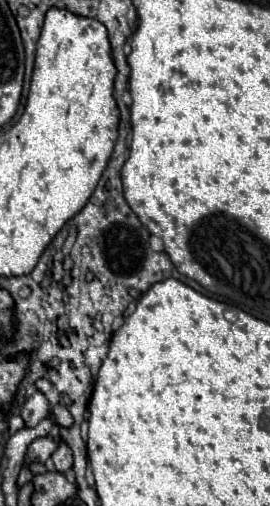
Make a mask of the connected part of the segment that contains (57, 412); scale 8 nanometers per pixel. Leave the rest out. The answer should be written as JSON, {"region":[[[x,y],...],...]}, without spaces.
{"region":[[[57,404],[51,411],[55,422],[64,428],[69,428],[73,424],[73,417],[68,409],[60,404]]]}

